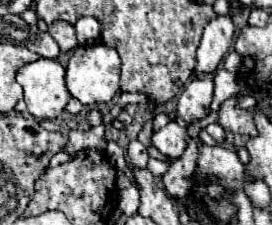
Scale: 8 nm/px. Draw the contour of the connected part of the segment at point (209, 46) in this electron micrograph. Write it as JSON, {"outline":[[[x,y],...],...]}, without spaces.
{"outline":[[[215,16],[203,32],[199,50],[197,50],[197,74],[211,74],[217,64],[227,54],[229,46],[235,42],[235,26],[231,16]]]}

